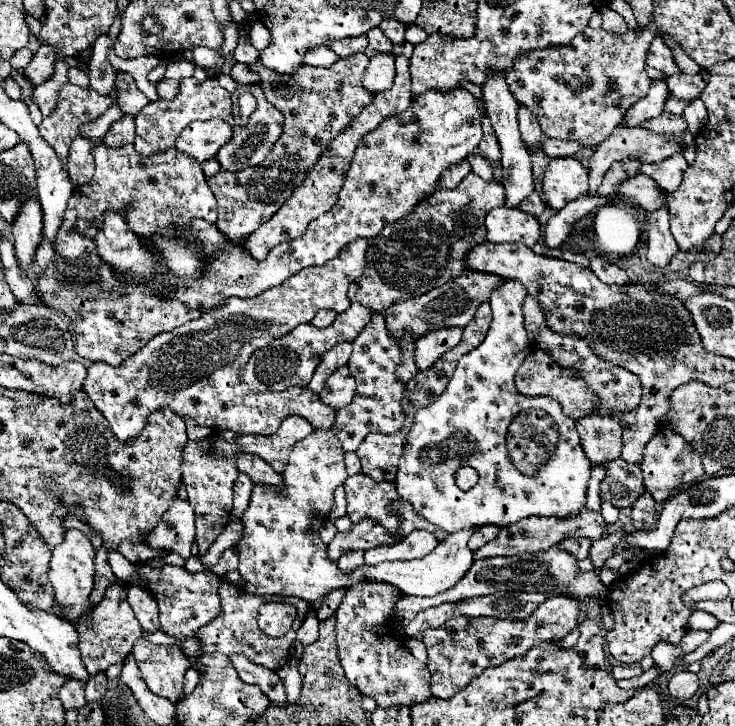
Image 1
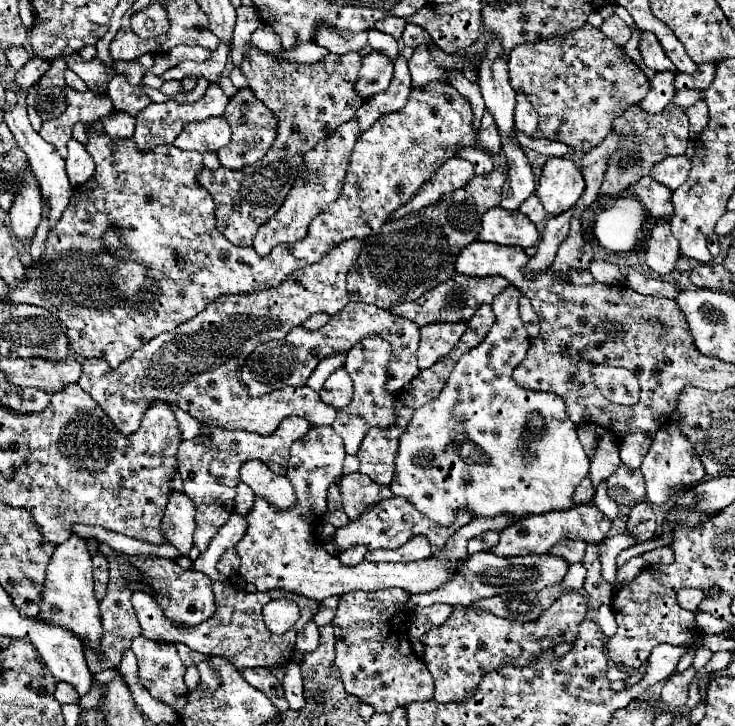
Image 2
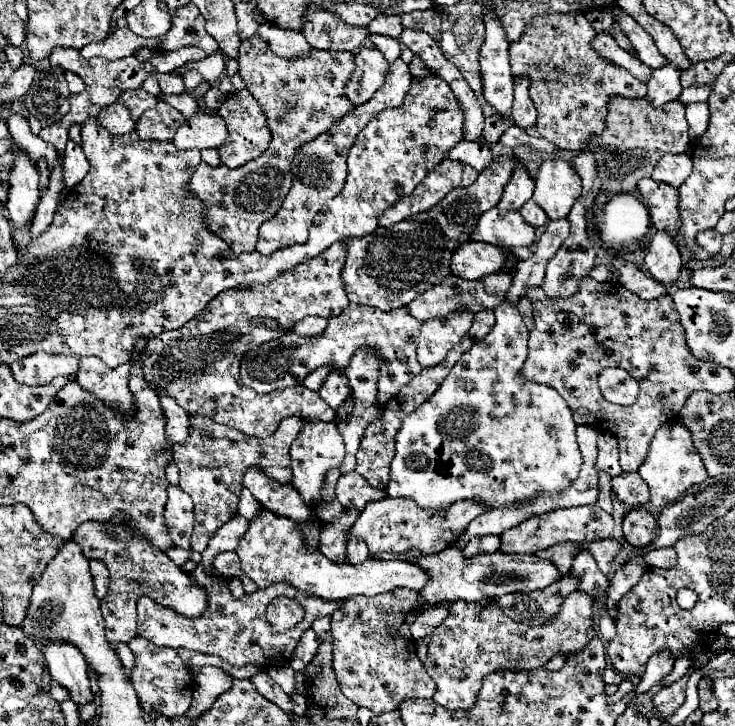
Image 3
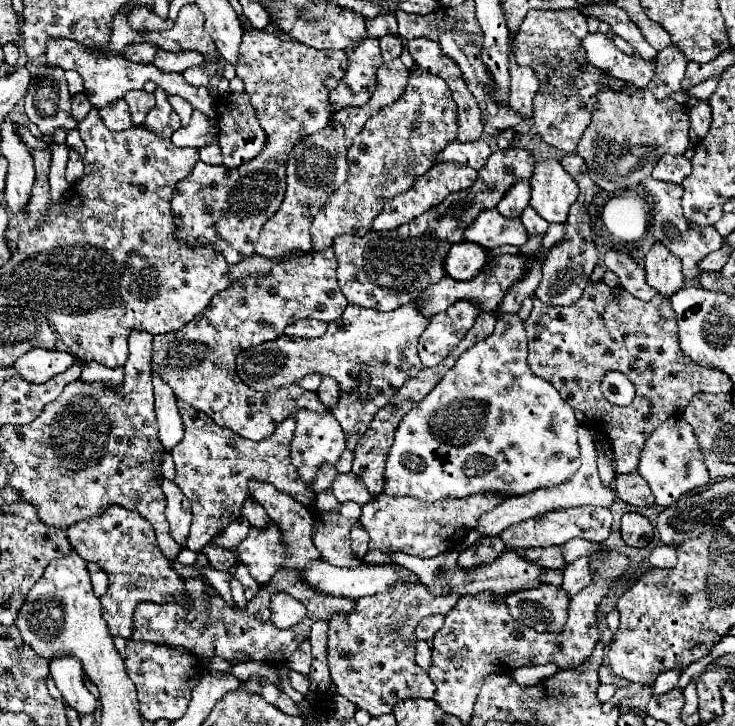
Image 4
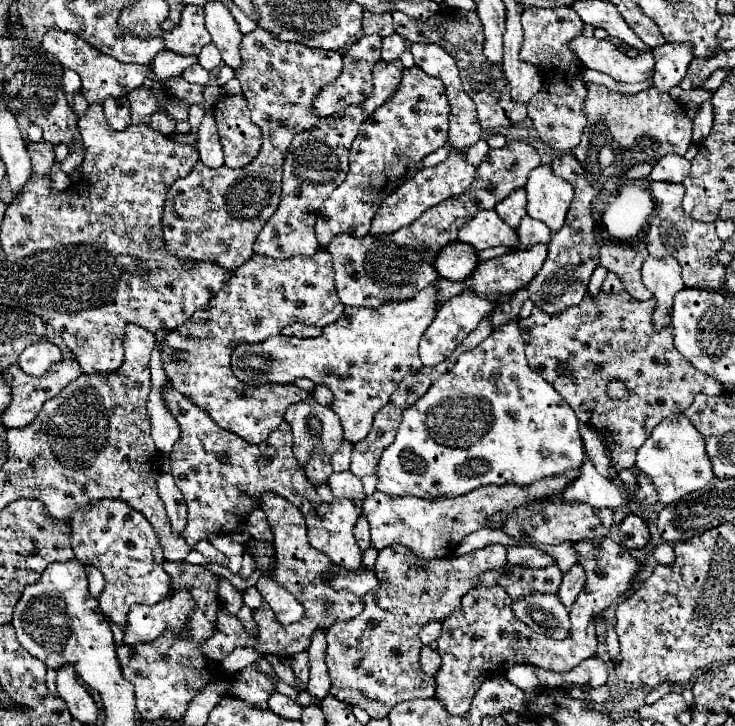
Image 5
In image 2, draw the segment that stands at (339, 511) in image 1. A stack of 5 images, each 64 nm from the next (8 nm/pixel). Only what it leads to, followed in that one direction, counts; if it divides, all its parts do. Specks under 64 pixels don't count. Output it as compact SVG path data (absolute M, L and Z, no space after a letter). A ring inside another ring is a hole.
M332 482L332 488L328 490L328 510L334 512L336 508L342 508L342 498L340 498L340 492L338 492L338 482Z

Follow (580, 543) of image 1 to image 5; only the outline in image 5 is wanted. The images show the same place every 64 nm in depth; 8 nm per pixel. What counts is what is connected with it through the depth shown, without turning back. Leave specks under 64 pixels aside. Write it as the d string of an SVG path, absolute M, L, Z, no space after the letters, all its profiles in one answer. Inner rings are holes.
M510 546L508 552L508 564L512 566L524 566L524 568L544 568L548 564L554 564L554 558L546 552L532 548L532 546Z

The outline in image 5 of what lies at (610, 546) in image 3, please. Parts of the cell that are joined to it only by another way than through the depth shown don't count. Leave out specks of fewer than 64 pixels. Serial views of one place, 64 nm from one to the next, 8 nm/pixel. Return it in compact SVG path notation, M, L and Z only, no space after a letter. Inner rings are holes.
M566 541L556 546L536 545L535 547L551 555L555 559L561 572L565 574L577 562L574 544L574 542Z

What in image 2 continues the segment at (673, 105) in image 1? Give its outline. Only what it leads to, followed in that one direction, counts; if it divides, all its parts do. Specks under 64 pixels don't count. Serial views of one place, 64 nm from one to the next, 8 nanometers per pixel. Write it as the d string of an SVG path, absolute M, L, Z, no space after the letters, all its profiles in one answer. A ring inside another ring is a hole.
M684 90L684 92L676 92L676 96L674 96L674 104L678 104L678 106L684 106L684 108L688 108L688 106L692 106L692 104L696 104L698 100L704 100L704 92L696 92L696 90Z

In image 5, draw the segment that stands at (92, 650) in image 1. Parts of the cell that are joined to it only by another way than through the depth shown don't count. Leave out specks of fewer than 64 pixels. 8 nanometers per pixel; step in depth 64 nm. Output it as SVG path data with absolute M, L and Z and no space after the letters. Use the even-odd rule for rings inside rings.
M116 498L92 500L90 510L72 514L72 548L82 564L96 566L104 574L100 608L120 628L126 626L132 604L156 604L168 596L170 576L164 572L162 548L150 522L132 506Z

